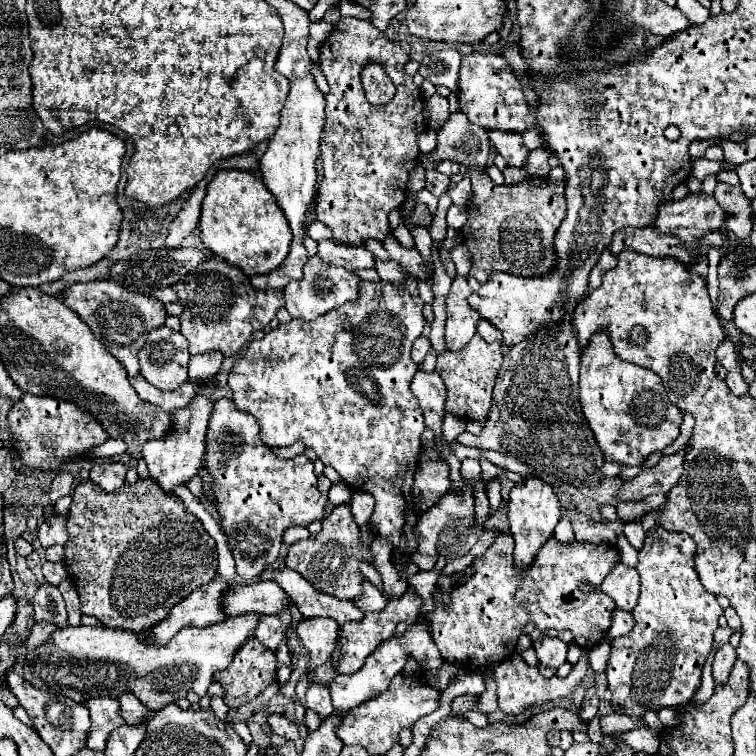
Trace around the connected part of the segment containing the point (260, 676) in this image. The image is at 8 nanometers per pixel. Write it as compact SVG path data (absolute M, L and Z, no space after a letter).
M250 637L250 639L238 649L238 653L234 655L234 661L232 661L224 671L218 671L218 673L214 675L214 679L216 679L218 683L222 683L222 687L224 687L224 693L226 693L226 695L224 695L224 701L226 701L226 705L238 707L238 705L248 703L248 701L254 699L256 695L260 695L268 685L276 683L276 667L278 667L276 655L274 655L270 649L266 649L258 639Z

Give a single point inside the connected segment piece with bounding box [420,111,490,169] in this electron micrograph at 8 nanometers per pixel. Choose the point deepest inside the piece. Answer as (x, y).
(458, 135)

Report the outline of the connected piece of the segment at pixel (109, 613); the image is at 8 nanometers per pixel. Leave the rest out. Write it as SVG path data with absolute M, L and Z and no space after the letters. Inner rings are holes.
M82 479L72 493L72 499L68 513L70 539L64 545L64 565L80 595L84 615L92 615L112 629L140 633L162 621L190 591L214 579L218 569L214 539L206 533L202 523L186 511L180 497L164 493L154 481L138 479L134 485L124 483L122 489L106 493L94 481Z

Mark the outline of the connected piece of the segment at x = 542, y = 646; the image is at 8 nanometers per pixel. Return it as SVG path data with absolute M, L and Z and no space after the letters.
M542 637L534 641L532 647L538 655L538 661L550 669L558 669L566 661L568 645L562 643L558 637Z

